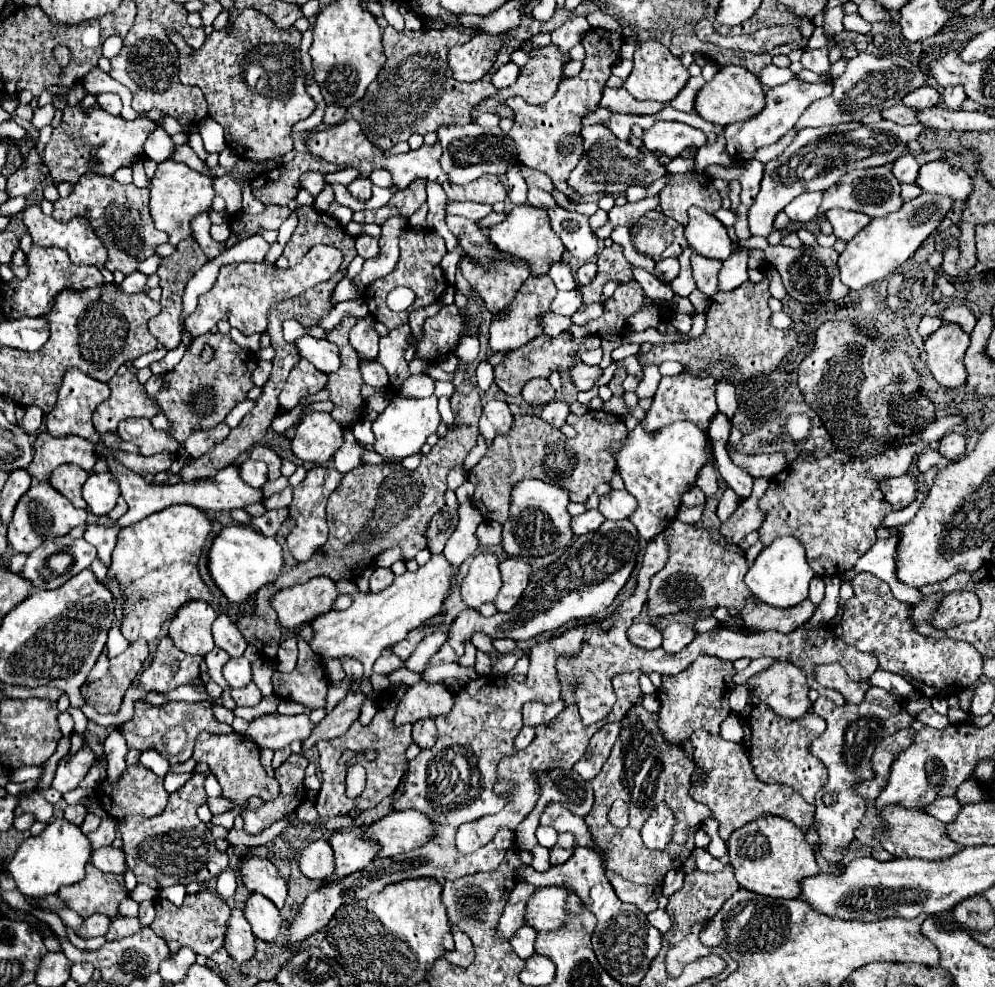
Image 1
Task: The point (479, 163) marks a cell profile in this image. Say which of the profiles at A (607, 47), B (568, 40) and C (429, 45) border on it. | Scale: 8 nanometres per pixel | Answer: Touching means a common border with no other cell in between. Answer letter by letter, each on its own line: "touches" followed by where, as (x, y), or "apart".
A: touches (528, 164)
B: apart
C: touches (454, 124)

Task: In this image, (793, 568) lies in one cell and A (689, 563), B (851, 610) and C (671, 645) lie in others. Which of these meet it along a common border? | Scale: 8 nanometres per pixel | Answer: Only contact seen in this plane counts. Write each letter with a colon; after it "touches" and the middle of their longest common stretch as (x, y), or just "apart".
A: touches (746, 584)
B: apart
C: apart

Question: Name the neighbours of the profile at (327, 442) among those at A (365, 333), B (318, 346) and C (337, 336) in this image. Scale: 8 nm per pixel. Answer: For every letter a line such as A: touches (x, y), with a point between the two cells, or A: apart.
A: apart
B: apart
C: touches (336, 420)

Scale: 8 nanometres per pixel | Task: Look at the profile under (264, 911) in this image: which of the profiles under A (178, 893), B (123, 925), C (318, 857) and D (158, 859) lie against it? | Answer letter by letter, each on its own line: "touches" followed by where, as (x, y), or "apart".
A: apart
B: apart
C: apart
D: apart

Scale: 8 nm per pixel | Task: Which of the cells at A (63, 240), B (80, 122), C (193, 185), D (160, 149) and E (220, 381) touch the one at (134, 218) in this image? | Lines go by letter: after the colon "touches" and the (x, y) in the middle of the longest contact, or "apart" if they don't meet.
A: touches (93, 230)
B: touches (93, 172)
C: touches (153, 218)
D: apart
E: apart

